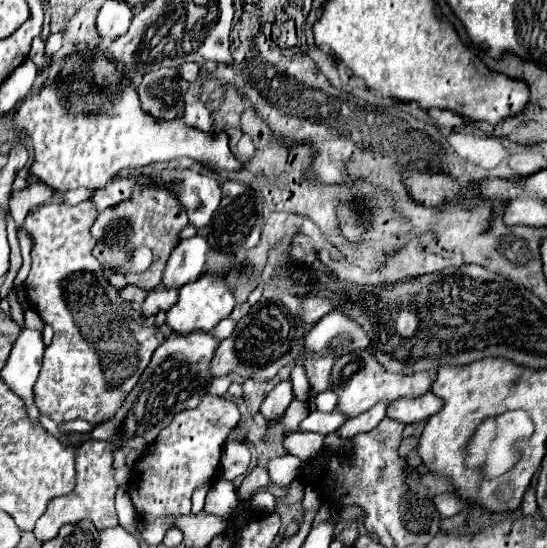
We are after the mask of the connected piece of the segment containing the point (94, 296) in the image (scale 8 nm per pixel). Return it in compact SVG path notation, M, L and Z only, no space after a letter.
M82 201L74 207L46 203L26 217L26 231L34 239L26 297L28 305L40 315L40 319L54 329L54 339L44 351L42 369L34 385L34 403L40 413L48 415L56 423L86 419L92 425L98 425L110 419L122 405L128 391L132 391L138 383L154 349L164 341L162 331L154 325L154 317L142 317L132 303L120 299L118 289L108 283L102 273L102 265L92 257L90 251L94 247L94 239L88 231L94 219L96 211L90 201Z

